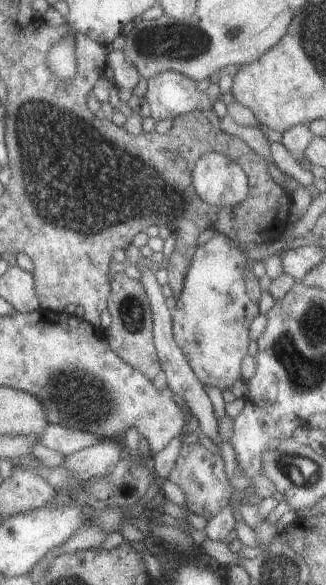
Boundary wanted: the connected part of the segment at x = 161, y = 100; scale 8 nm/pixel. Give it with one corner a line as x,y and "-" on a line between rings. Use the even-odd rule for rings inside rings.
170,69
158,72
146,82
144,98
155,123
166,118
173,120
193,110
210,109
219,98
216,84
210,84
204,92
197,92
197,82

